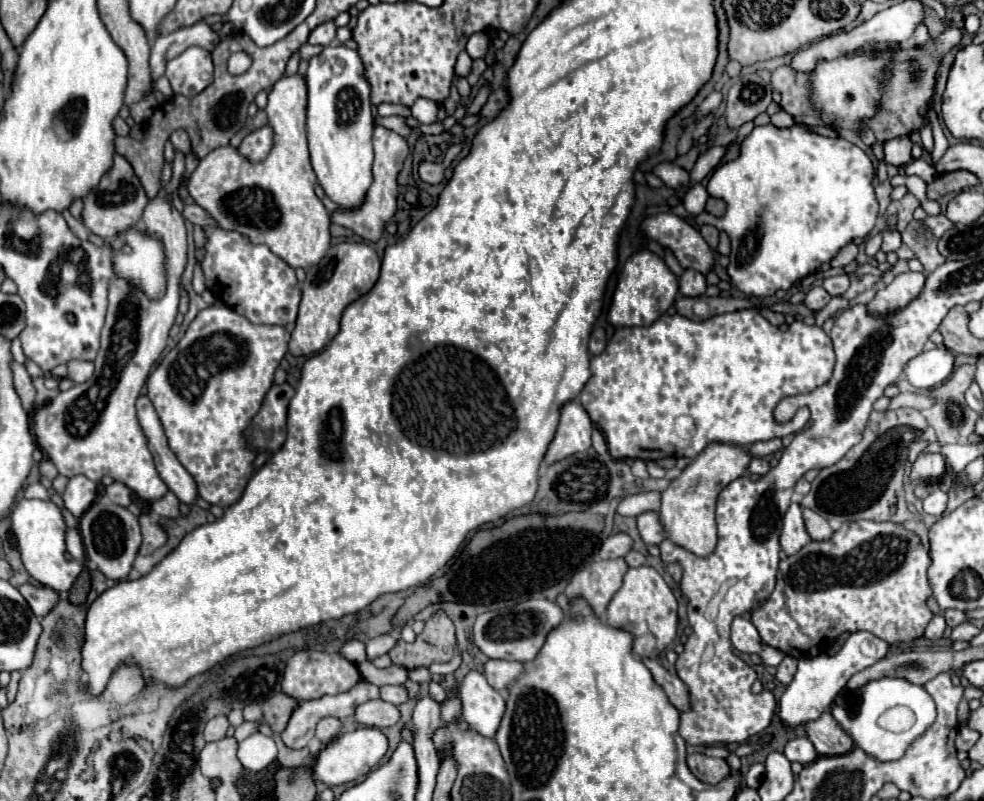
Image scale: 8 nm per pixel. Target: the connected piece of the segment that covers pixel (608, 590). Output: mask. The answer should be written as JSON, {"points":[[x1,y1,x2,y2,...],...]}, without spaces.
{"points":[[623,558,597,560,589,568,573,576,565,594,571,598,581,594,591,604,591,608,597,612,597,616,603,616,613,594,621,588,621,582,627,570,629,566]]}

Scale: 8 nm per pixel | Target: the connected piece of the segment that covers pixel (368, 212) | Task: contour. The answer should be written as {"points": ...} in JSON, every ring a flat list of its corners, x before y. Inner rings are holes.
{"points":[[377,126,373,132,373,150,375,150,375,162,373,162,373,184,367,192,365,202,361,204,359,210,337,210,331,214,331,222,351,228,357,236,369,240,369,242,377,242,383,234,383,226,387,220,393,218,395,210,397,210,397,174,403,168,405,158,409,156,409,146,405,142,403,136,399,136,393,130,387,130,385,126]]}

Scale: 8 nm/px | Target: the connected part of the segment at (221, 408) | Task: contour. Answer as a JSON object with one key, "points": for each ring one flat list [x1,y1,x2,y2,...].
{"points":[[213,304,197,314,179,344,167,352,167,356,147,378,147,396,159,414,165,436,169,440,169,448,175,452,185,470,195,478,199,496,209,504,217,504,221,508,235,504,255,472,255,452,245,446,243,430,259,412,265,392,273,384,273,374,287,352,287,342,289,332,283,326,253,324,233,308]]}

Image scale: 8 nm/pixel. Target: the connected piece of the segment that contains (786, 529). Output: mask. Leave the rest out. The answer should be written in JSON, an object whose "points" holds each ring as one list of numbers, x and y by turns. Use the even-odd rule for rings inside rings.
{"points":[[791,504,785,518,783,518,783,530,781,530,781,548,787,556,797,554,805,544,809,544,811,538,805,530,803,516,801,516,801,506]]}

